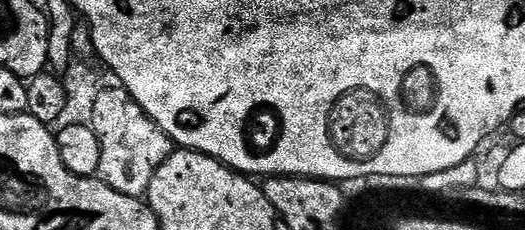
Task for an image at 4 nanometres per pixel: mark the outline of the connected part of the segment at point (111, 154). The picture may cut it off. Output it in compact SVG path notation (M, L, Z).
M123 86L102 87L95 98L90 127L96 132L103 155L98 177L121 194L140 199L146 195L157 169L170 157L175 145Z

